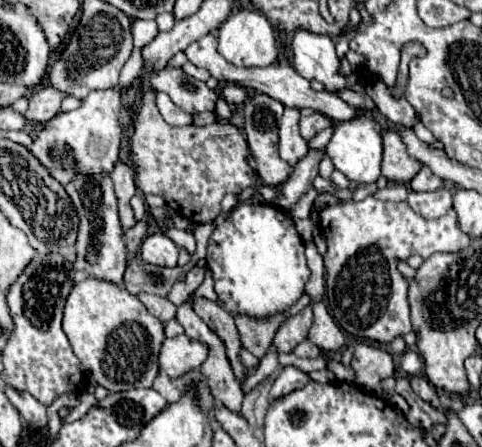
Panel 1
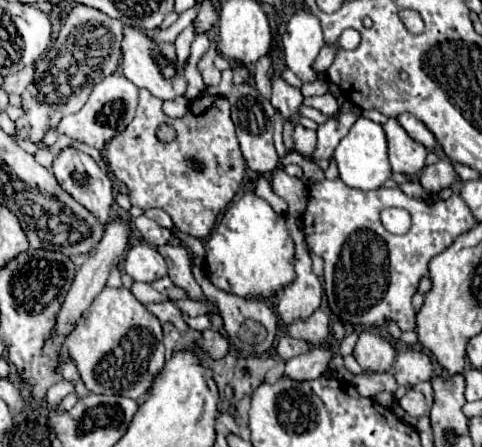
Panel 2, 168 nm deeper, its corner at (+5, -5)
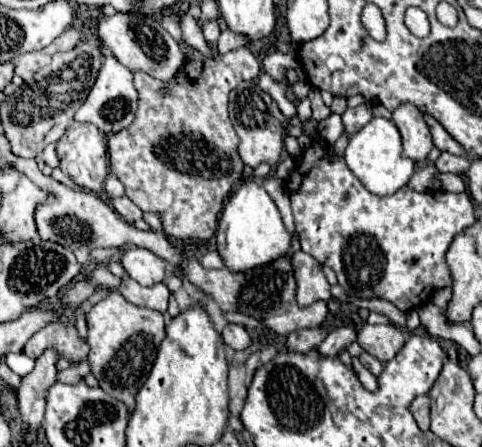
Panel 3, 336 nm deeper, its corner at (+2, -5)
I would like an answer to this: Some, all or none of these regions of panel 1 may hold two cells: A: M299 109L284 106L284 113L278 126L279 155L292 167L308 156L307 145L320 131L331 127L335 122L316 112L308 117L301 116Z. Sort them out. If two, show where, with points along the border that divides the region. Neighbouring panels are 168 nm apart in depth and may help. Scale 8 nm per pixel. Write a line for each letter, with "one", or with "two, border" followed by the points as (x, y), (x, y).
A: two, border (301, 116), (298, 121), (299, 134), (307, 142)

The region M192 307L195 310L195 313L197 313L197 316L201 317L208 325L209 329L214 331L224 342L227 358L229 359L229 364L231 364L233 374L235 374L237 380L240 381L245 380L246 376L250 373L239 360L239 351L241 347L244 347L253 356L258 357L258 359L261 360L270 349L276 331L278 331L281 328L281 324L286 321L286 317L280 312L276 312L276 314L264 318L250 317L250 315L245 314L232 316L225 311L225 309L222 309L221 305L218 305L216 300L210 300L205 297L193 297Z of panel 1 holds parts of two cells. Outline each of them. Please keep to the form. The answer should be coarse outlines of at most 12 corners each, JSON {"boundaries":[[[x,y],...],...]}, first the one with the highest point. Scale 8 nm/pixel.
{"boundaries":[[[193,297],[192,307],[224,342],[237,380],[250,372],[242,345],[234,316],[216,300]],[[280,312],[264,318],[238,314],[242,347],[261,360],[286,321]]]}

